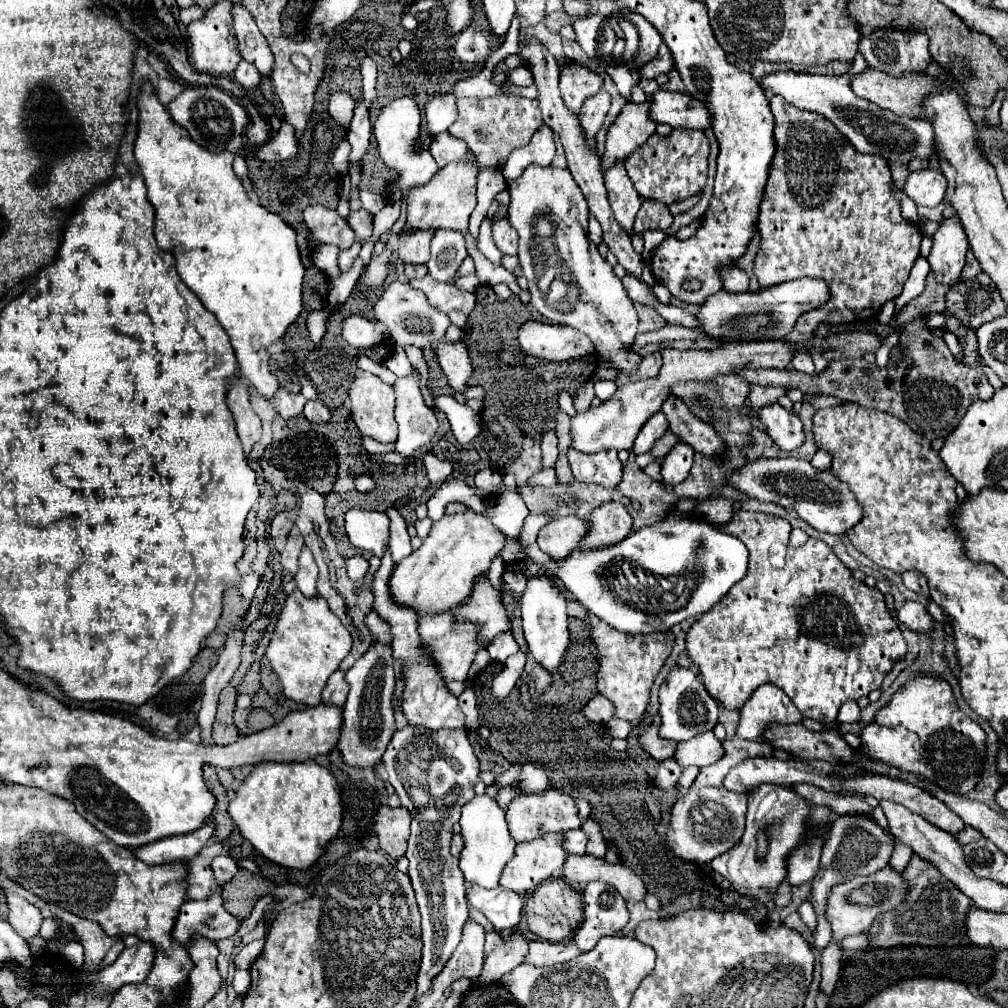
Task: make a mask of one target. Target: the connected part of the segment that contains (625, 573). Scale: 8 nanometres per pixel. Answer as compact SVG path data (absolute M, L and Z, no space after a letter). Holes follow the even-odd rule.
M670 514L654 526L632 532L628 540L612 548L600 552L572 552L562 562L548 560L544 554L538 554L534 560L542 562L552 576L566 586L572 598L612 628L626 634L648 634L700 616L720 602L726 592L744 578L748 550L742 540L714 528L702 518ZM650 572L662 572L662 576L674 584L672 592L664 590L664 578L656 578ZM678 586L680 598L674 594Z

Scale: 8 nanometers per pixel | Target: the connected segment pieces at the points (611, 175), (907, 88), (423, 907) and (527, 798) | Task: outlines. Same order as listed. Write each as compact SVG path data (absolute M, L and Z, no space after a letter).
M618 160L614 166L610 166L604 172L604 182L606 182L608 202L614 212L614 218L618 220L618 224L624 230L628 230L632 234L632 220L636 218L636 212L640 210L642 198L634 190L632 180L628 178L622 160Z
M866 68L862 74L854 76L854 80L852 80L852 92L858 98L866 98L884 110L890 110L898 116L908 116L908 118L924 118L924 100L930 94L936 94L940 90L942 88L940 88L938 80L928 74L908 74L908 76L894 78L884 72L876 72L872 68Z
M404 726L402 730L396 730L396 736L392 736L384 754L384 766L390 776L388 782L392 784L394 792L402 800L402 806L406 806L412 814L412 834L408 840L406 858L410 862L410 880L412 880L412 888L416 892L416 902L418 902L420 916L422 916L422 944L424 946L422 946L420 972L416 978L418 996L422 996L422 992L430 988L434 976L444 968L444 964L452 956L456 944L460 942L464 920L468 918L464 876L458 868L458 858L450 854L450 840L452 840L452 826L460 820L462 806L474 796L474 784L476 784L476 776L480 774L480 770L478 770L478 758L468 740L466 728L430 730L424 726Z
M554 788L546 790L544 794L522 794L512 800L512 804L506 810L506 822L510 828L510 834L516 842L528 842L536 836L548 834L548 832L566 832L572 828L580 828L582 822L578 818L576 802Z

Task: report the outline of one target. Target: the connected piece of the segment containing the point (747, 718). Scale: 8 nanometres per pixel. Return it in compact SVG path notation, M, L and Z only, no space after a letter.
M762 684L740 712L736 736L764 742L764 730L768 730L772 724L800 724L802 720L804 716L794 708L788 696L780 692L780 688Z

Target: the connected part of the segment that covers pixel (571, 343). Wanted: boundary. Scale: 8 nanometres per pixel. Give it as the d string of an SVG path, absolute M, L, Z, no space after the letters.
M526 322L518 334L522 352L526 352L528 356L536 356L550 362L564 362L584 356L598 358L592 340L568 326L560 328L542 322Z

